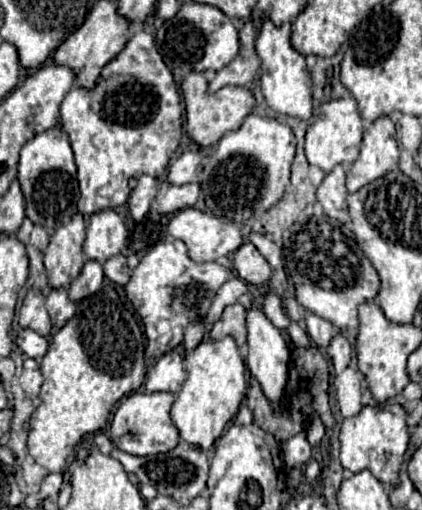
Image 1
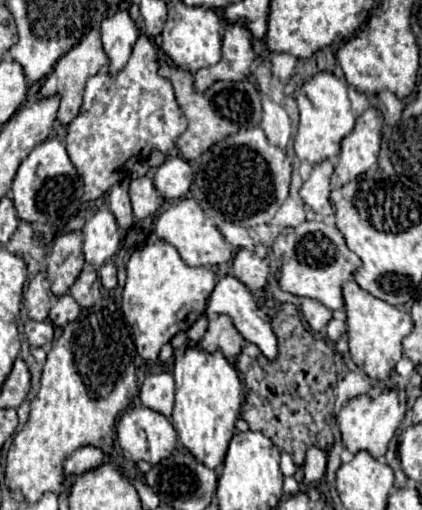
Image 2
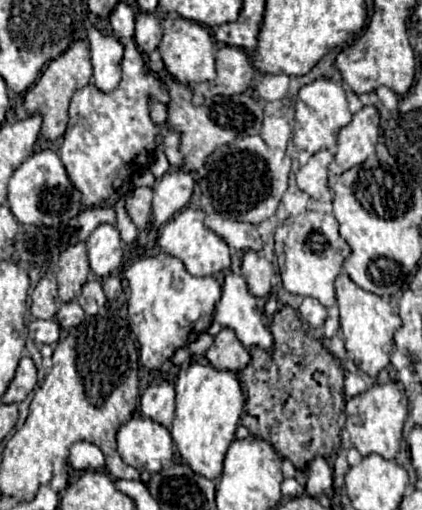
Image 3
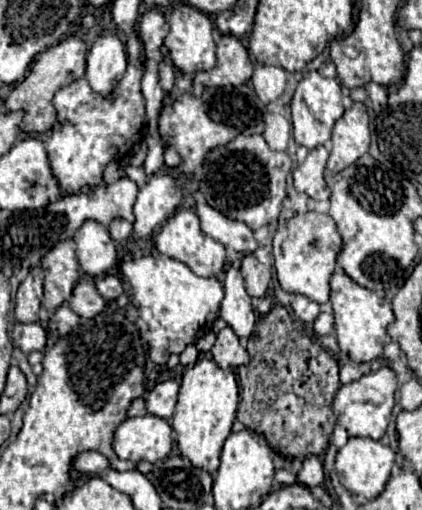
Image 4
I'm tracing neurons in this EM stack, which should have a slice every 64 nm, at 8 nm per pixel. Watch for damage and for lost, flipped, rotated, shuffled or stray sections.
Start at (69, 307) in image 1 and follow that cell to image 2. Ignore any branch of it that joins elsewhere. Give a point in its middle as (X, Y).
(66, 309)

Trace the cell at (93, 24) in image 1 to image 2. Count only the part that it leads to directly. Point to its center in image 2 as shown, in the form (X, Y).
(71, 75)

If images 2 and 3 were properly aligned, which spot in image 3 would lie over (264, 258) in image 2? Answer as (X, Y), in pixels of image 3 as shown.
(268, 256)

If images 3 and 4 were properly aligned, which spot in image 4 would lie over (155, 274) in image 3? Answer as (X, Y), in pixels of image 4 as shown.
(160, 271)

